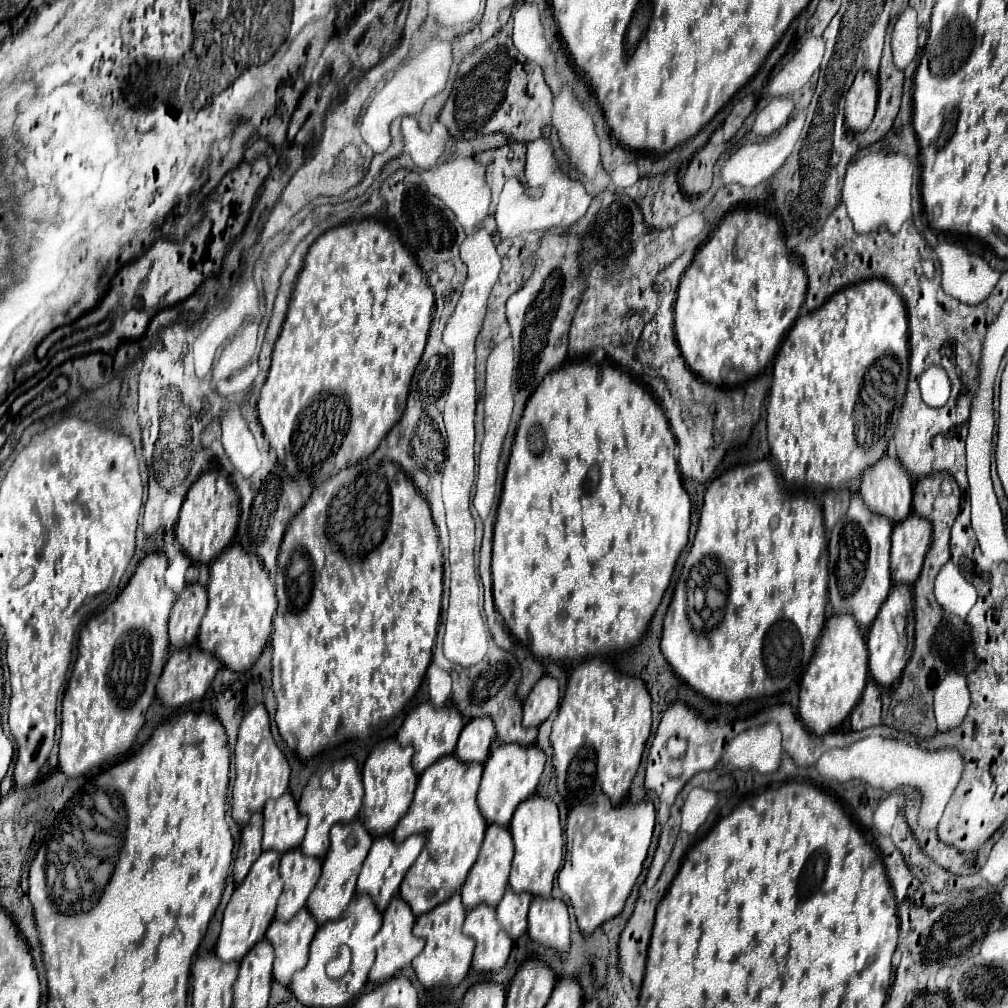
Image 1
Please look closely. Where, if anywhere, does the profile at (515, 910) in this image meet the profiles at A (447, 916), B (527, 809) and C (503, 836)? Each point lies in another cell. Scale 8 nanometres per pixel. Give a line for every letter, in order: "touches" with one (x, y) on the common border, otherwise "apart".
A: apart
B: touches (520, 891)
C: touches (502, 895)

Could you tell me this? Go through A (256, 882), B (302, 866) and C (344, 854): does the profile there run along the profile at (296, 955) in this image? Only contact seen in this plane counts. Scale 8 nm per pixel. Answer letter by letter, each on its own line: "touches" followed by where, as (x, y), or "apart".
A: touches (267, 927)
B: touches (291, 918)
C: touches (312, 915)

